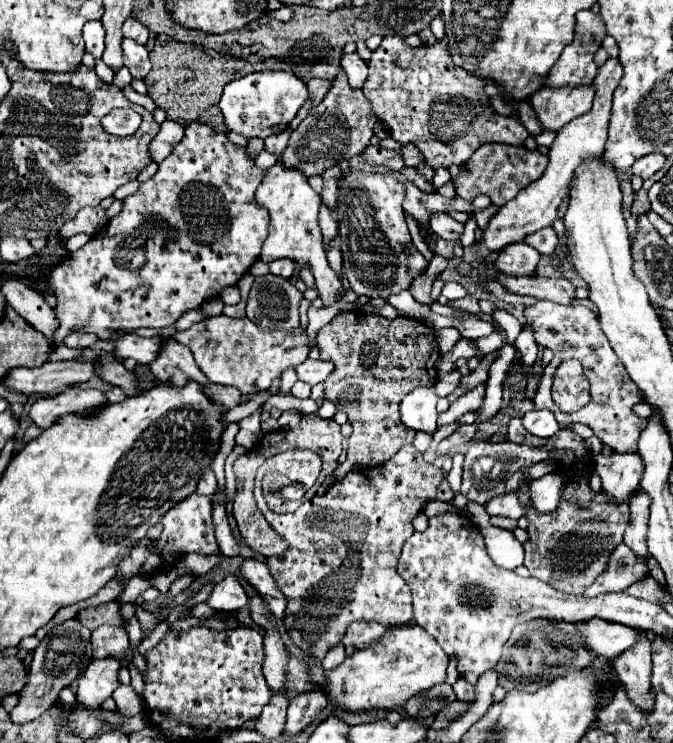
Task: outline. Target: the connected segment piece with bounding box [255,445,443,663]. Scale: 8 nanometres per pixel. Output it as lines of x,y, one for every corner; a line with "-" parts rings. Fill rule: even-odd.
411,445
399,449
397,455
393,455
387,463
379,467
363,467
349,471
343,479
331,485
327,495
311,497
297,511
279,515
265,507
265,497
261,493
261,473
257,473
257,507
267,517
269,525
289,543
289,549
285,553
267,559
267,567
287,599
283,619
287,635
291,643
303,651
303,655
321,663
325,653
341,641
345,629
353,621
377,621
383,627
401,627
413,619
411,591
397,573
397,559
405,539
409,539
415,533
413,517
417,517
417,513
423,511
425,503
435,501
441,481
441,469
427,463
423,455
-
327,575
331,575
331,581
323,581

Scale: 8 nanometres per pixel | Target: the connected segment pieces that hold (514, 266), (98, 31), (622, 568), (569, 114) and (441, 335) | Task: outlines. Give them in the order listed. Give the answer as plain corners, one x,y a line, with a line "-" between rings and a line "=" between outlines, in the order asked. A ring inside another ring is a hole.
511,243
509,247
499,251
499,257
491,263
493,269
507,275
531,275
539,263
539,253
527,243
=
87,21
83,27
83,39
85,39
85,51
91,53
95,59
103,55
103,41
105,41
105,27
101,21
=
619,545
611,553
609,561
611,563
607,565
605,573
601,573
595,579
595,583
589,587
589,593
585,597
624,592
631,583
635,583
637,579
641,579
649,573
647,563
639,563
639,559
635,559
635,555
631,555
631,551
627,551
627,547
623,547
623,545
=
591,85
575,87
575,89
541,87
541,91
535,91
531,95
529,103
531,103
543,131
559,131
571,119
575,119
591,109
593,95
595,95
595,91
591,91
=
446,327
435,331
440,353
449,352
461,339
459,331
454,327

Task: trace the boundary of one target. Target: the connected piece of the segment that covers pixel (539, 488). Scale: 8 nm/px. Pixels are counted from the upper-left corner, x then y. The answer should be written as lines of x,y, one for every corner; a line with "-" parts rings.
551,473
541,479
535,479
531,483
531,495
533,495
535,509
537,511
553,511
559,505
563,483
565,483
563,473

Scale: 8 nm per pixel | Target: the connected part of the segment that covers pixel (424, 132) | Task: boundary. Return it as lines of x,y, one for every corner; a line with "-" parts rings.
397,35
383,37
367,65
369,77
363,85
363,93
373,107
373,113
389,127
389,135
395,141
401,145
415,143
423,153
425,163
433,169
463,165
483,143
521,147
529,137
517,117
505,117
493,109
485,93
487,79
457,67
443,41
437,41
431,47
409,47

